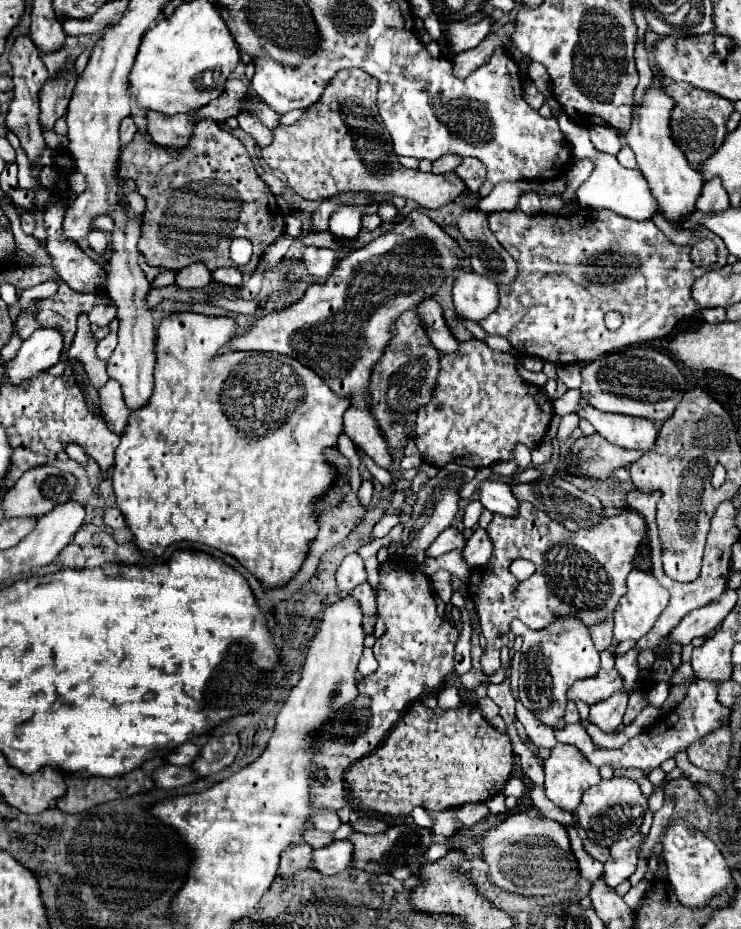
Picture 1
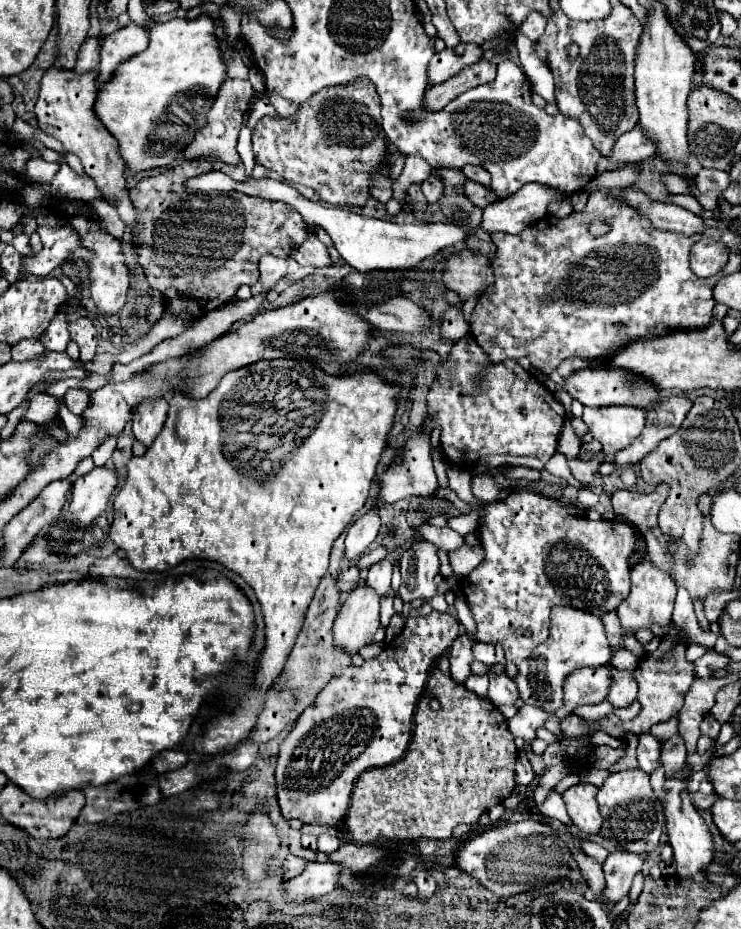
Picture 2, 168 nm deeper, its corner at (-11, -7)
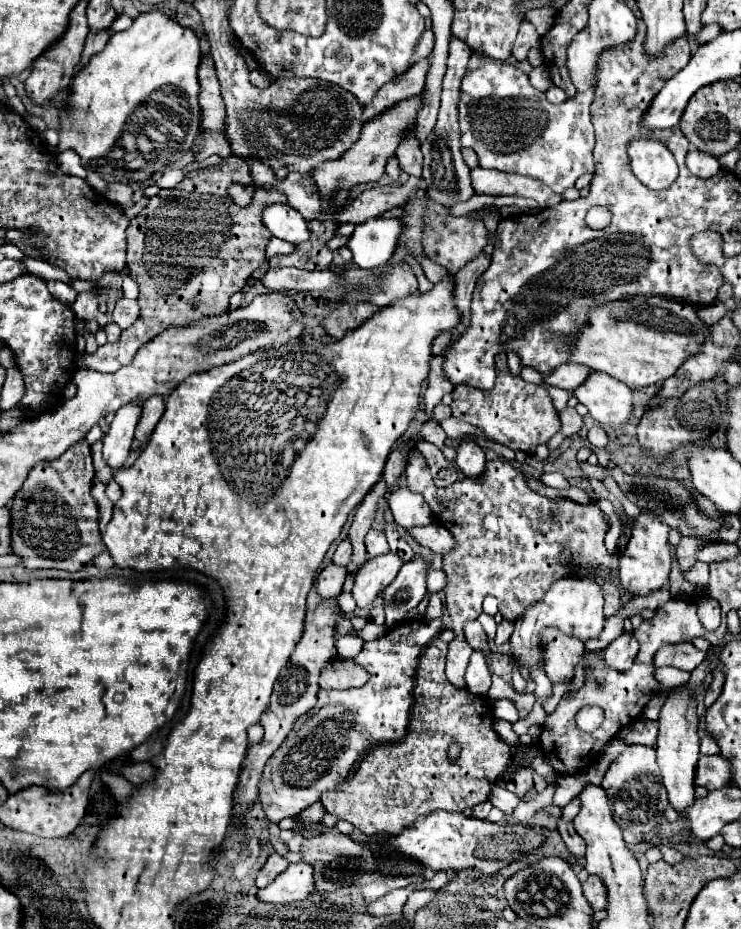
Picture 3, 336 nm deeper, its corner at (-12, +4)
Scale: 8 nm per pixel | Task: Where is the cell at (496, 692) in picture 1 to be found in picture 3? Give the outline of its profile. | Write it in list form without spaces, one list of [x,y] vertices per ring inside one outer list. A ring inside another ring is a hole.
[[[469,621],[469,623],[465,623],[463,631],[465,631],[465,639],[467,639],[467,643],[469,643],[473,649],[481,649],[481,651],[483,651],[483,655],[485,655],[485,659],[489,661],[487,635],[485,635],[483,627],[479,625],[479,621]]]

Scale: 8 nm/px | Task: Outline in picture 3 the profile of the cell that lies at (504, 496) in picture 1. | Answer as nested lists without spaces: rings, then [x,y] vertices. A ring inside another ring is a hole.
[[[459,441],[457,445],[457,455],[455,455],[455,463],[457,467],[465,473],[465,477],[479,477],[485,469],[485,453],[483,449],[475,443],[475,441]]]

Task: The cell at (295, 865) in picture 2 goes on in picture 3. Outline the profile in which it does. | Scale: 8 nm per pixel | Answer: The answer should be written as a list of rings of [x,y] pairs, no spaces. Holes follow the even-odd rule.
[[[271,853],[271,855],[267,857],[263,869],[259,871],[259,875],[257,875],[257,879],[255,879],[255,885],[257,885],[259,889],[267,887],[281,871],[287,869],[287,865],[289,865],[289,863],[287,863],[279,853]]]

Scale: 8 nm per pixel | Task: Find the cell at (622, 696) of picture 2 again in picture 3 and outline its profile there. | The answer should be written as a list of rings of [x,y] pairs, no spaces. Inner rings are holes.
[[[621,633],[605,649],[605,663],[625,671],[633,665],[635,657],[637,657],[637,651],[639,651],[637,639],[631,633]]]

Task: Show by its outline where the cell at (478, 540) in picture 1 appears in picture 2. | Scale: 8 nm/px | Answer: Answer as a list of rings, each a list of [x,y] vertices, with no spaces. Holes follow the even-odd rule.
[[[462,546],[454,552],[448,554],[450,556],[450,564],[454,568],[454,574],[458,578],[464,578],[466,574],[470,574],[480,562],[484,562],[484,548],[482,546]]]

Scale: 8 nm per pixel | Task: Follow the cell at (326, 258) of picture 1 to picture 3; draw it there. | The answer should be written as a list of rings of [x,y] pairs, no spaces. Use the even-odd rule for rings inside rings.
[[[287,201],[285,203],[273,203],[273,205],[265,207],[265,211],[261,213],[261,221],[275,237],[289,241],[293,245],[309,239],[307,221]]]

